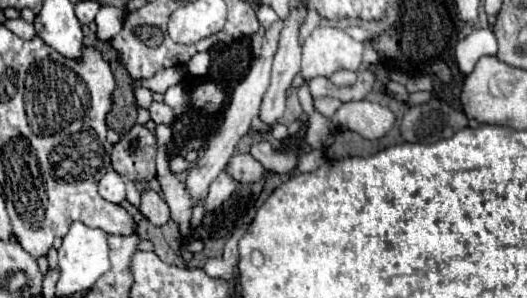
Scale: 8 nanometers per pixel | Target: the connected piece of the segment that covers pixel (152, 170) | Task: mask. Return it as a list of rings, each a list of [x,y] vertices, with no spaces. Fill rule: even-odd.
[[[134,125],[116,145],[112,151],[112,167],[116,173],[120,173],[122,177],[134,181],[134,183],[150,183],[156,177],[156,151],[158,151],[158,143],[154,133],[150,133],[146,127],[142,125]]]

